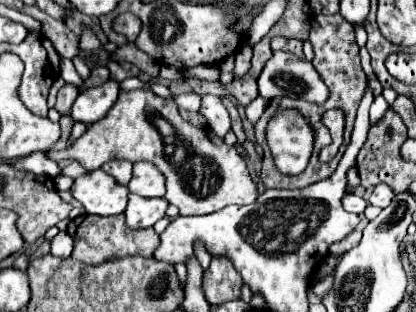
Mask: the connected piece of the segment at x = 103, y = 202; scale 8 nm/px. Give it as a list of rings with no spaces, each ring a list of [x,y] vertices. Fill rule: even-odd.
[[[92,170],[78,176],[70,192],[84,206],[86,214],[96,216],[116,216],[124,212],[128,202],[128,188],[114,182],[104,170]]]

